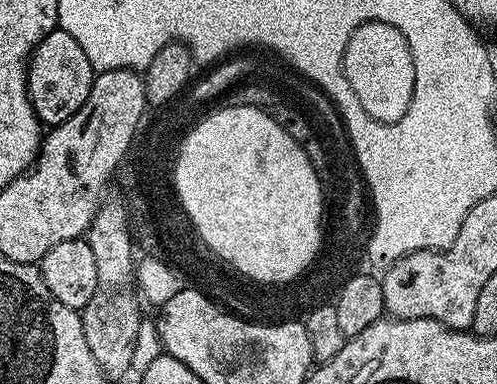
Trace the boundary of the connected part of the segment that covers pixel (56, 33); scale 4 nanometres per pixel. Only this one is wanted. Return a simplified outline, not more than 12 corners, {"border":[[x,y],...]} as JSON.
{"border":[[57,27],[27,63],[27,94],[44,126],[89,99],[97,71]]}

